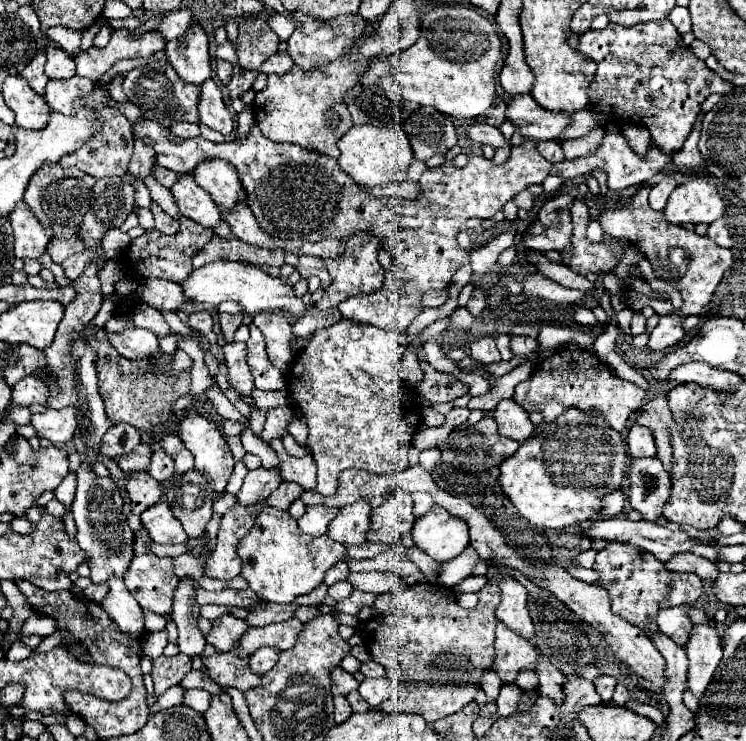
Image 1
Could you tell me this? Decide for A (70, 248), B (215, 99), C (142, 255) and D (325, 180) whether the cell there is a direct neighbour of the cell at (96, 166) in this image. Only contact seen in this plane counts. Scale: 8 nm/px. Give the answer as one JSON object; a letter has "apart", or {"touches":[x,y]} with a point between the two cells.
{"A":{"touches":[78,169]},"B":"apart","C":"apart","D":{"touches":[132,131]}}

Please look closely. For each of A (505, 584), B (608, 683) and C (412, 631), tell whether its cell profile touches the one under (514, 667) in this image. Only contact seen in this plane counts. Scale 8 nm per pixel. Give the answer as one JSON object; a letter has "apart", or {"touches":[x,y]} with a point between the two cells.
{"A":{"touches":[513,630]},"B":"apart","C":{"touches":[493,644]}}

